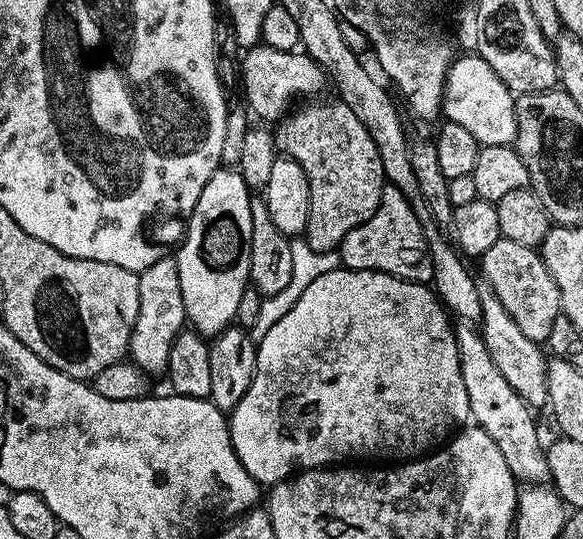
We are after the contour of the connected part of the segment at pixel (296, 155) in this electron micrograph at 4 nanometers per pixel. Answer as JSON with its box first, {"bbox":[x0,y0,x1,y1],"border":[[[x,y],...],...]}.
{"bbox":[275,99,387,252],"border":[[[325,99],[294,107],[275,128],[276,151],[299,162],[311,186],[311,212],[303,238],[316,252],[340,249],[341,239],[375,214],[387,183],[367,126],[341,99]]]}

